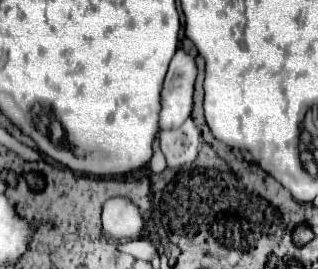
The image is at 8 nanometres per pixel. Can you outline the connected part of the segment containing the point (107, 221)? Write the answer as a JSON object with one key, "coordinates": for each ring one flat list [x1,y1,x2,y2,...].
{"coordinates":[[110,198,104,204,102,226,110,238,138,238,144,220,128,198]]}

